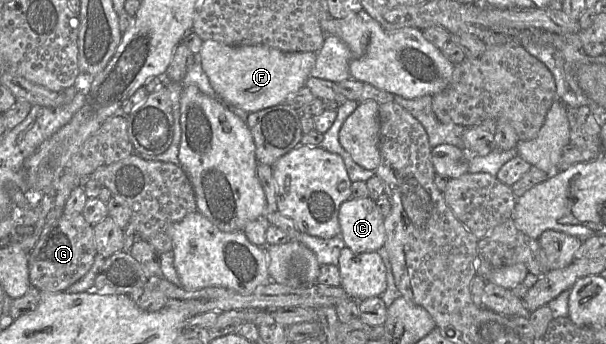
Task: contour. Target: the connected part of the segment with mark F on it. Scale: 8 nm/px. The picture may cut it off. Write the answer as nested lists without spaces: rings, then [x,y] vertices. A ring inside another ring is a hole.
[[[204,40],[199,62],[214,91],[224,104],[231,104],[247,113],[284,103],[305,86],[316,61],[315,52],[283,52],[266,45],[232,46]]]

